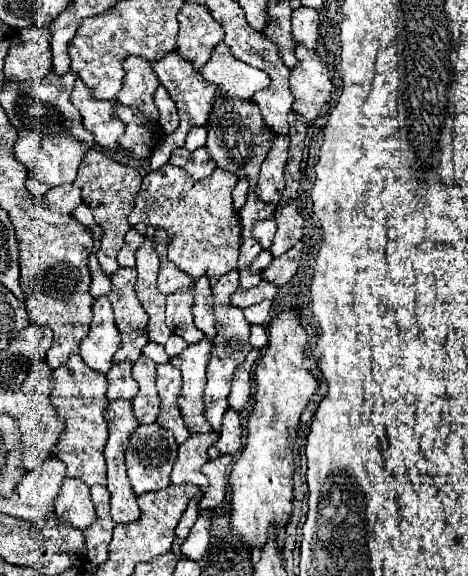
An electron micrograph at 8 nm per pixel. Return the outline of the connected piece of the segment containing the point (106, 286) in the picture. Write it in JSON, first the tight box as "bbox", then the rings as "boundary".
{"bbox":[88,241,110,299],"boundary":[[[95,241],[94,249],[92,249],[92,255],[88,259],[88,269],[90,269],[90,275],[92,275],[92,287],[90,287],[90,295],[94,299],[100,299],[100,297],[106,297],[110,293],[110,277],[102,271],[98,259],[96,259],[96,253],[98,253],[100,241]]]}

